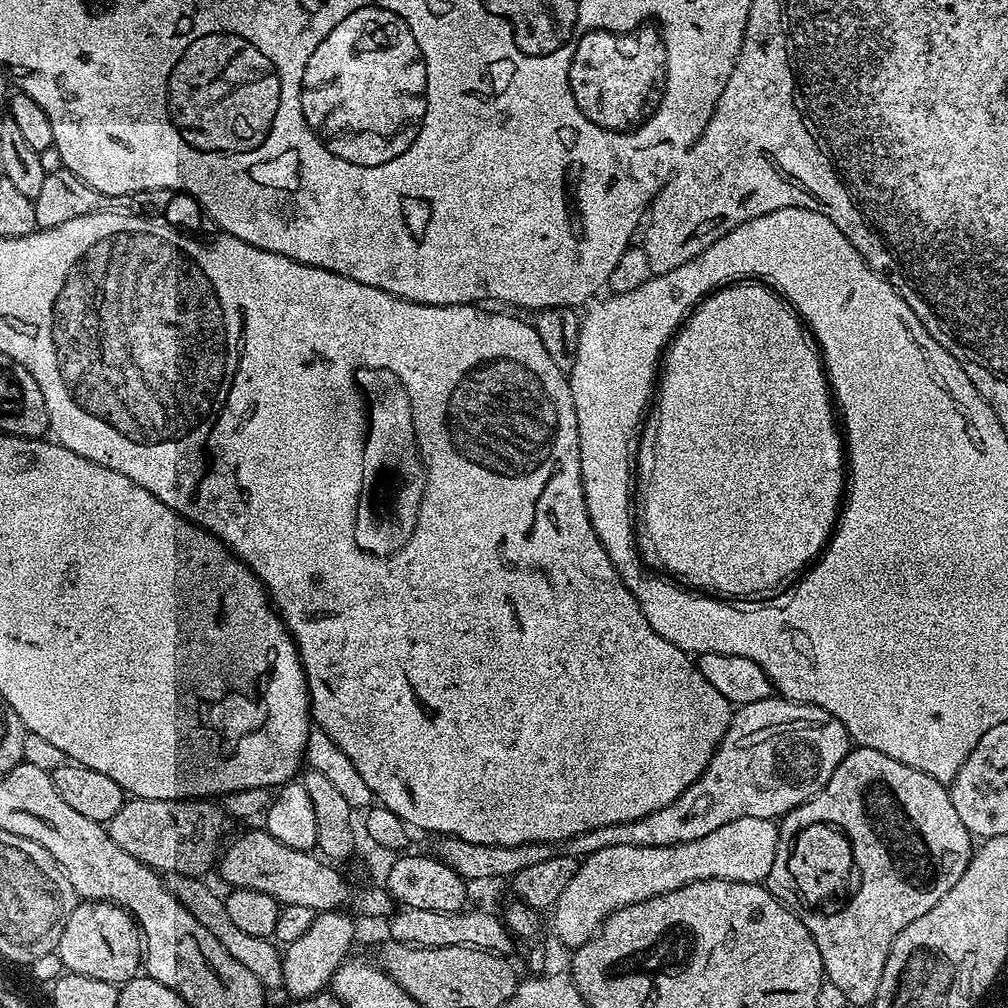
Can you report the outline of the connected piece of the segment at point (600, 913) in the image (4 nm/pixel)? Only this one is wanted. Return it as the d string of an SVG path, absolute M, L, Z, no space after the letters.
M738 818L726 822L726 826L718 826L718 830L706 834L706 838L694 838L681 844L606 846L577 863L574 878L566 882L566 890L562 890L554 905L552 928L568 950L575 950L600 929L610 913L628 904L673 892L695 880L761 883L770 866L774 866L779 833L776 820Z

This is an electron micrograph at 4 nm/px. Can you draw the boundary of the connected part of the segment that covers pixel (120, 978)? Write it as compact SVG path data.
M86 900L77 903L76 909L66 918L66 930L62 930L58 957L67 971L82 974L86 978L102 978L117 986L132 980L142 972L142 937L140 928L124 908L109 900Z

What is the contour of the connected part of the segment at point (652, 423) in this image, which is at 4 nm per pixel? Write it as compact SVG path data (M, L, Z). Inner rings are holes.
M736 282L713 291L692 309L684 323L677 328L662 357L658 369L658 387L654 392L654 403L646 416L642 440L643 436L644 445L641 448L639 445L638 452L639 455L641 452L648 456L648 461L641 468L639 465L638 483L634 488L638 497L638 524L642 529L638 551L649 565L657 564L652 566L661 573L669 577L677 576L680 579L677 581L683 582L689 589L717 598L768 598L771 592L783 593L789 586L795 585L805 569L823 553L836 527L842 497L846 492L846 448L834 415L834 396L830 391L821 353L810 339L799 315L771 287L760 282Z

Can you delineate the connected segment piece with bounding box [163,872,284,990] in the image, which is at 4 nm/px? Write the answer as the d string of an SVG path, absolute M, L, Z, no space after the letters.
M177 872L165 875L163 879L165 886L172 892L174 898L182 906L186 906L186 910L190 910L190 914L194 914L194 918L198 918L198 922L202 922L202 926L206 926L206 930L210 930L210 934L214 934L214 938L218 938L218 942L222 942L226 954L230 954L230 958L242 962L242 966L246 966L246 970L250 970L250 974L254 974L254 978L258 978L258 982L262 982L265 989L279 989L283 985L284 961L281 949L267 936L245 934L239 926L234 926L230 914L226 914L224 896L221 893L216 893L207 884L209 882L207 879L178 874Z

